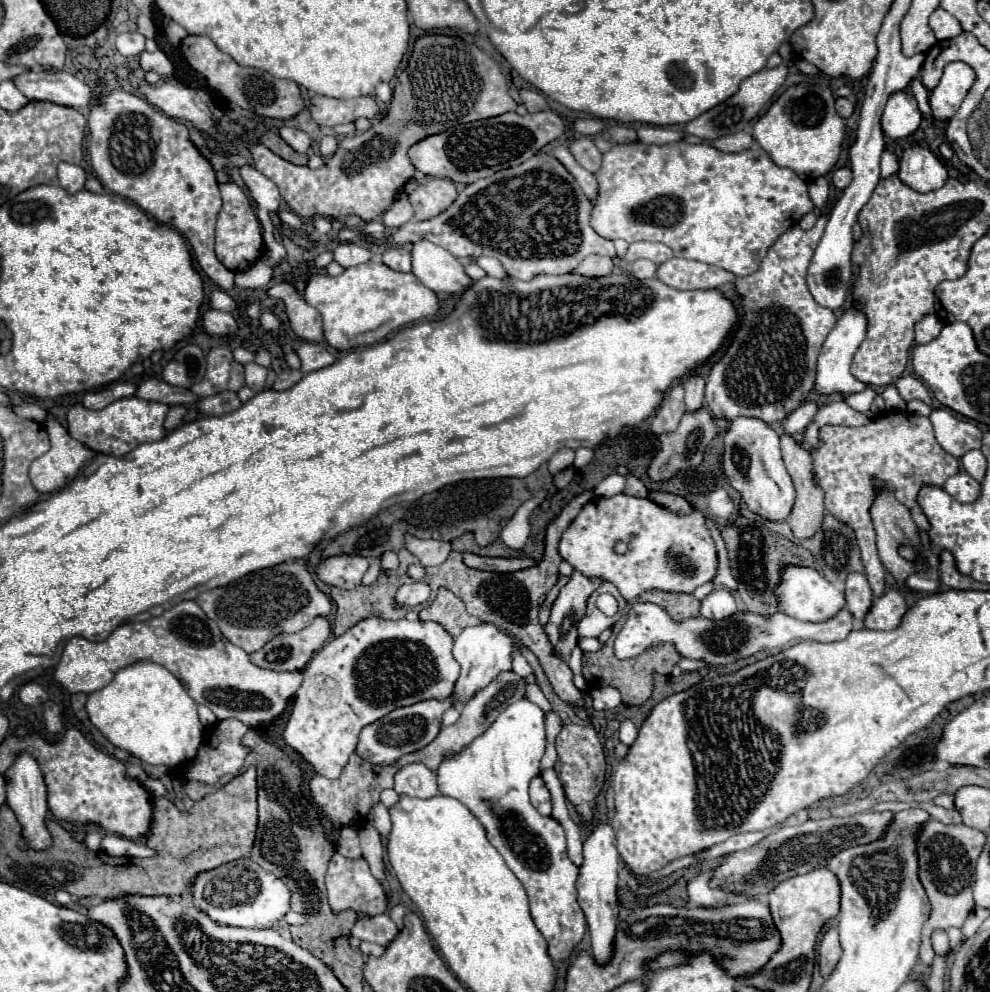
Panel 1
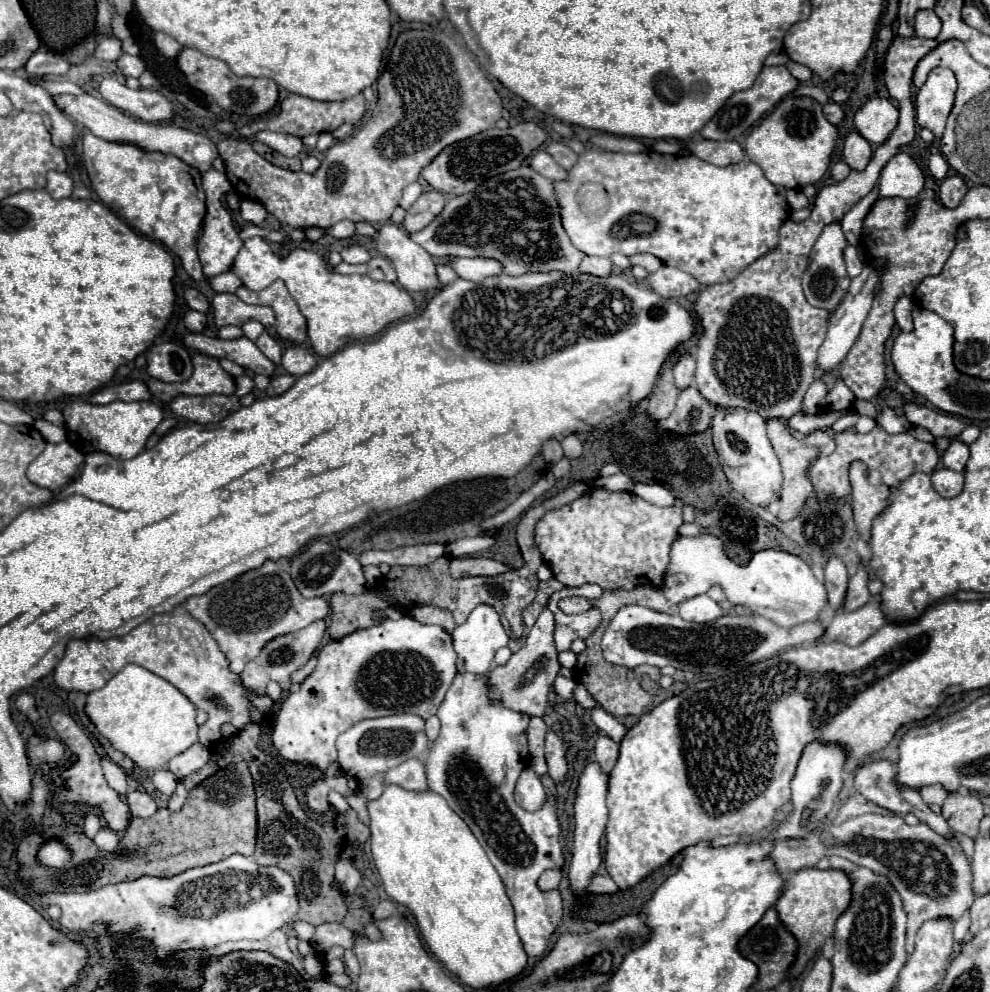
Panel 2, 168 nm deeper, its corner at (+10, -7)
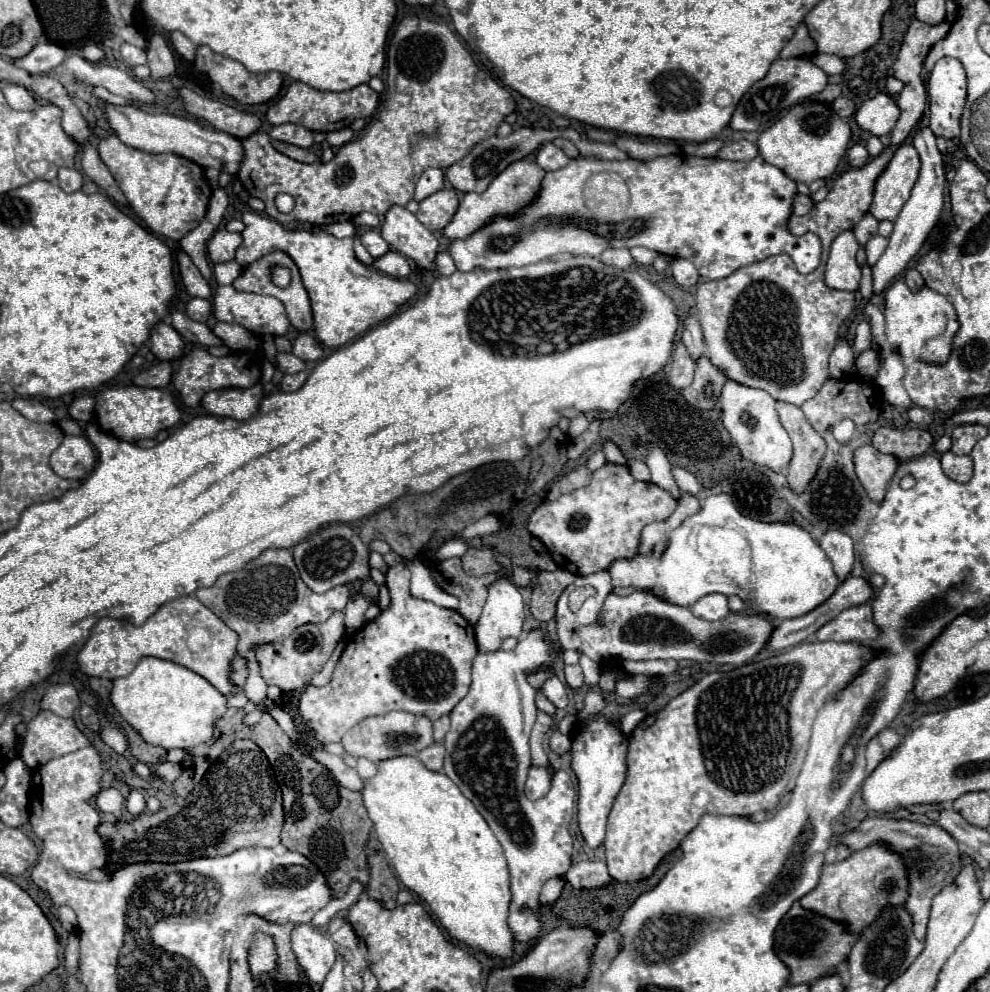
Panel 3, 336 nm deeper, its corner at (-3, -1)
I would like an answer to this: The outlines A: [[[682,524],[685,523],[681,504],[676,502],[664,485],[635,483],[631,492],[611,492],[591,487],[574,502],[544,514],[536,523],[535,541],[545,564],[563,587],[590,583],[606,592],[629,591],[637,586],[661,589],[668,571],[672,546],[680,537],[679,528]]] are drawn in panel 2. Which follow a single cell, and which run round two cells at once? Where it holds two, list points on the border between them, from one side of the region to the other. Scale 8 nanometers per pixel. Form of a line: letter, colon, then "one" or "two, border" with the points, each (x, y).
A: two, border (631, 492), (656, 505), (668, 506), (676, 503)

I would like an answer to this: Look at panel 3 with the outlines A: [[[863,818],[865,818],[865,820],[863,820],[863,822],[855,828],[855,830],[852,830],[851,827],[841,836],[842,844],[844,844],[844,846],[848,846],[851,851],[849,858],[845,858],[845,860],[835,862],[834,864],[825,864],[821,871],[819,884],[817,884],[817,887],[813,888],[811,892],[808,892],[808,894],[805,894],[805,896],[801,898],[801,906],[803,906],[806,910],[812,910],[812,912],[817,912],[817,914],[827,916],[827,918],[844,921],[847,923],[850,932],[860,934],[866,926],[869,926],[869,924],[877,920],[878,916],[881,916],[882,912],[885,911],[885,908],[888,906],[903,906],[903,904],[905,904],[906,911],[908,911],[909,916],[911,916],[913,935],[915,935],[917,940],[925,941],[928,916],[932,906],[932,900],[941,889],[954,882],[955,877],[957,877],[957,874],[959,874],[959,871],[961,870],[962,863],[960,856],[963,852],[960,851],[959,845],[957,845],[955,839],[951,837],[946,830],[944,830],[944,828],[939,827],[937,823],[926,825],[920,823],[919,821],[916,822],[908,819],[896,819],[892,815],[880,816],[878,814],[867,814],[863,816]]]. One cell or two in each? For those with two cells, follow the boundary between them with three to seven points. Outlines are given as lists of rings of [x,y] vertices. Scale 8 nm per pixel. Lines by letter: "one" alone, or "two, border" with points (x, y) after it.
A: two, border (851, 852), (876, 841), (883, 842), (895, 851), (904, 860), (909, 872), (906, 903)

